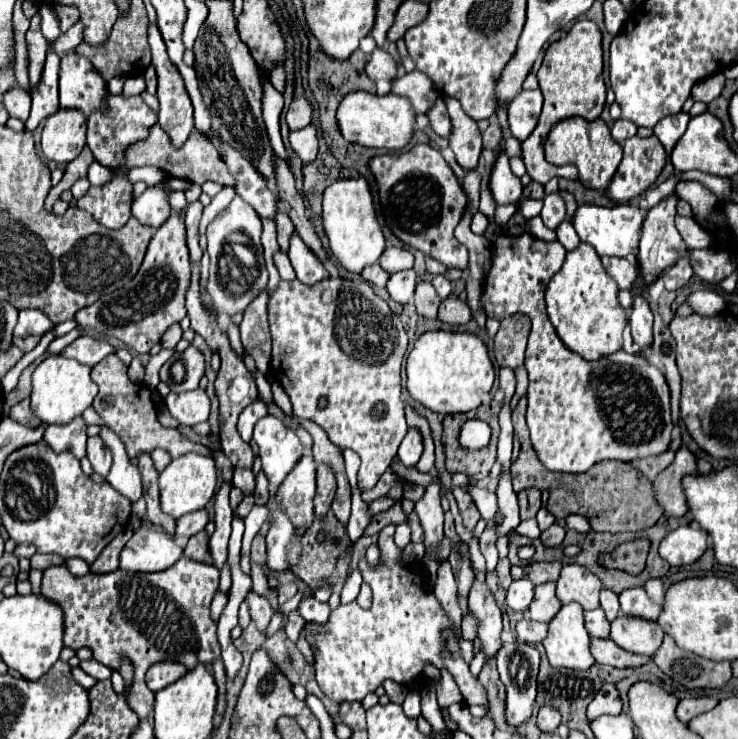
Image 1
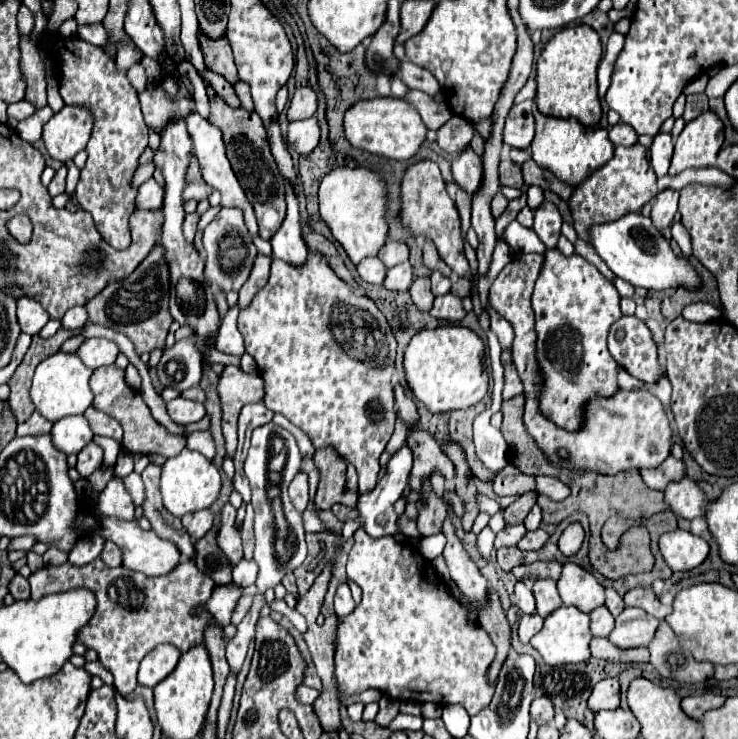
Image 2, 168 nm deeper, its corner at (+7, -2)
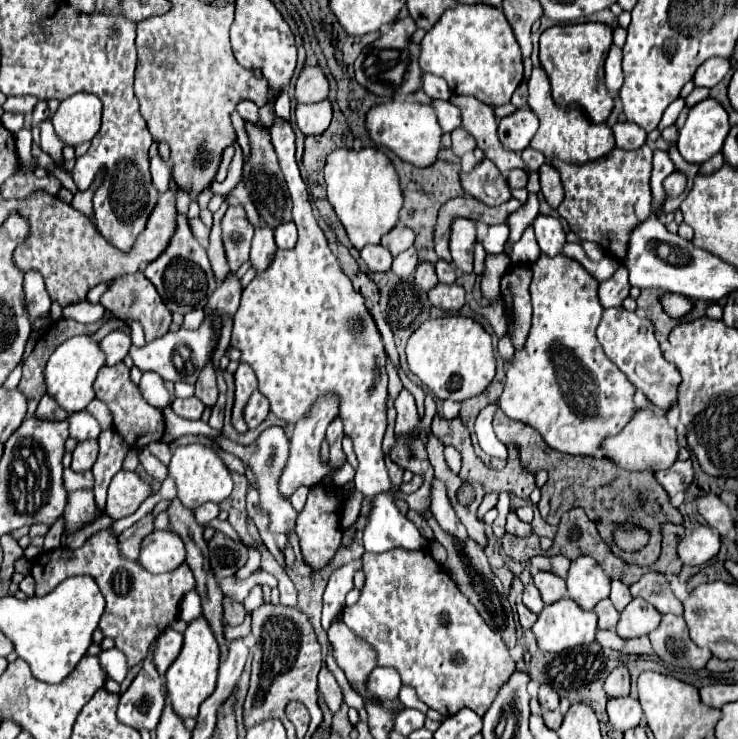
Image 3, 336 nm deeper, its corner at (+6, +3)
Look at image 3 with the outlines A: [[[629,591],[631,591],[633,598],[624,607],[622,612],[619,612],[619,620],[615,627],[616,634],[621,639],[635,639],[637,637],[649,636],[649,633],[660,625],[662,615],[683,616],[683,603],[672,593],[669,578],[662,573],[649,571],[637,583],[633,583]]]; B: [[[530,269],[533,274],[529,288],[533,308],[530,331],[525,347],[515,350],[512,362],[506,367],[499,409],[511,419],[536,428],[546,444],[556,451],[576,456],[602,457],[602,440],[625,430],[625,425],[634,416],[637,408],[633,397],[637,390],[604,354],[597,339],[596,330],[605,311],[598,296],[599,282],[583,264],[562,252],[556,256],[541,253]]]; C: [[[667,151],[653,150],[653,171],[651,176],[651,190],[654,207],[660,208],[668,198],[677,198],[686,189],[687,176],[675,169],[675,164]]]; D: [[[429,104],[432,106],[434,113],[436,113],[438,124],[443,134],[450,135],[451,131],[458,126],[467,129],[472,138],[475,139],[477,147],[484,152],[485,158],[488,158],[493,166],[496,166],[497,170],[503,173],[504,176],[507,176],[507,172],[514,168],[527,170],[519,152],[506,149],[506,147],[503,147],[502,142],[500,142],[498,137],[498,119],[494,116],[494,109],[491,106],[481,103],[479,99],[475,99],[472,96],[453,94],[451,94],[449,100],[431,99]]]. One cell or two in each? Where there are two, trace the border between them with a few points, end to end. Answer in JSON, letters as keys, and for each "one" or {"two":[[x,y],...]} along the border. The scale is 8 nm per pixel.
{"A":{"two":[[633,598],[636,596],[644,598],[661,615]]},"B":"one","C":{"two":[[675,170],[662,182],[666,198]]},"D":{"two":[[449,99],[460,111],[461,125]]}}

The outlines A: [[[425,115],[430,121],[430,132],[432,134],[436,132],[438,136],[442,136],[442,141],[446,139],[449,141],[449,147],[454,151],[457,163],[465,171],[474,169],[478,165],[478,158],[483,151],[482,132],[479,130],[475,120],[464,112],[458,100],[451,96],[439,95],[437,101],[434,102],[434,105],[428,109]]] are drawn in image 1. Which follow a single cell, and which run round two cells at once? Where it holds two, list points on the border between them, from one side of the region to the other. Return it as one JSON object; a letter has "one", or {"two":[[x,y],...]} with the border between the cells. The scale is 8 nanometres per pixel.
{"A":{"two":[[443,96],[450,120],[450,130],[446,136],[447,138]]}}

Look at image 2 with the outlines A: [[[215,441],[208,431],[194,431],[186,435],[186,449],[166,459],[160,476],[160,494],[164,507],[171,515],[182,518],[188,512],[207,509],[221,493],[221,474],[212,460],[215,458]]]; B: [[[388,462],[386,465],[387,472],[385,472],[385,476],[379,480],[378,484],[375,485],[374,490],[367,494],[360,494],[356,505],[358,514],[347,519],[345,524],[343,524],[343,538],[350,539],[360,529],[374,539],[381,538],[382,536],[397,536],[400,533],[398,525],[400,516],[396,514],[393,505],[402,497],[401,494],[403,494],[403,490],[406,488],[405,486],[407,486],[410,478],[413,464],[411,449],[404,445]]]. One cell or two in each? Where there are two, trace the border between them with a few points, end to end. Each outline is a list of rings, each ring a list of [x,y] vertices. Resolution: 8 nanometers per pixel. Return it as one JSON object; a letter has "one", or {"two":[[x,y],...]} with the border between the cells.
{"A":{"two":[[186,449],[199,451],[211,461]]},"B":"one"}

